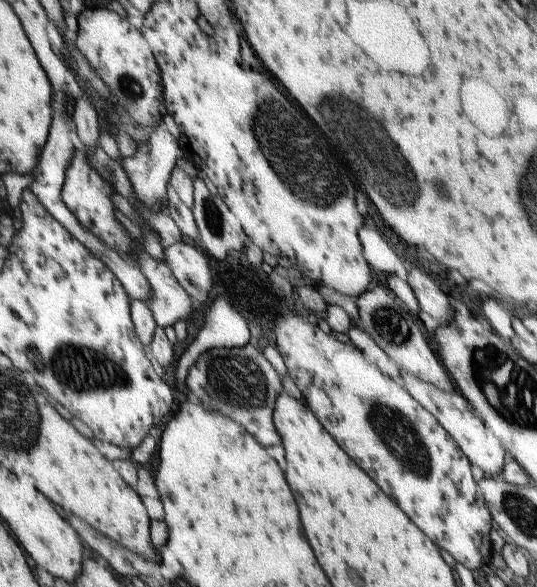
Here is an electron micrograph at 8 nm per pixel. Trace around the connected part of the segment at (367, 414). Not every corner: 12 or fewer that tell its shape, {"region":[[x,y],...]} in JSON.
{"region":[[276,322],[330,434],[468,570],[493,518],[453,435],[351,342]]}

